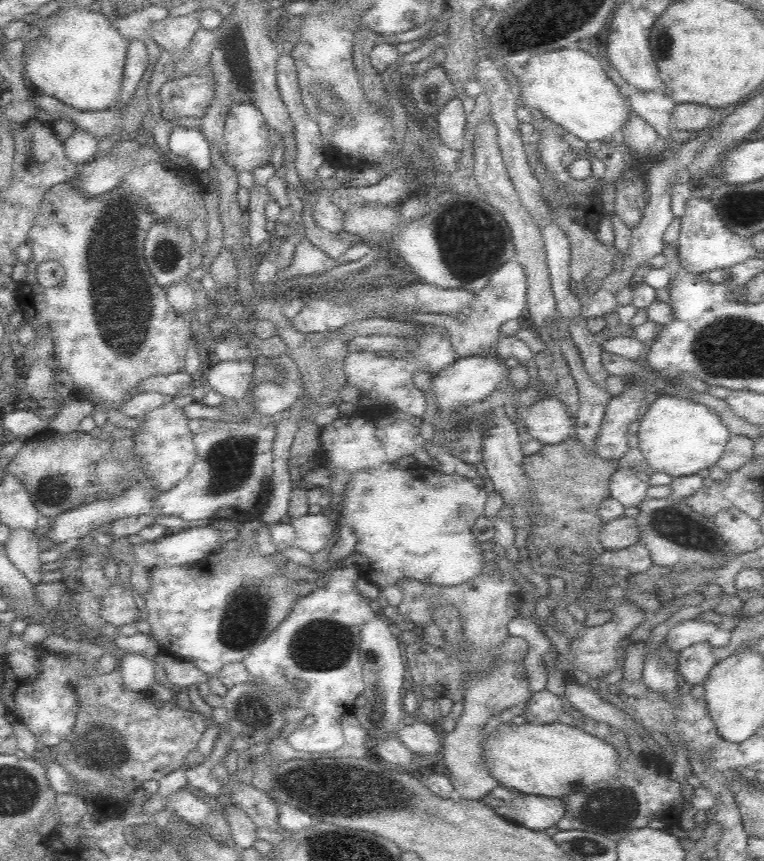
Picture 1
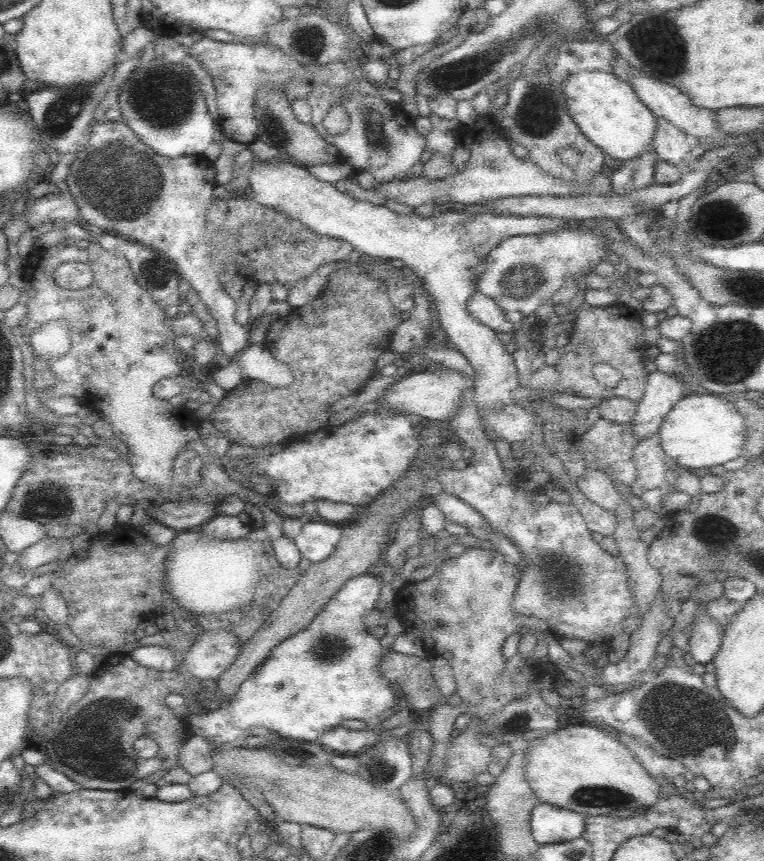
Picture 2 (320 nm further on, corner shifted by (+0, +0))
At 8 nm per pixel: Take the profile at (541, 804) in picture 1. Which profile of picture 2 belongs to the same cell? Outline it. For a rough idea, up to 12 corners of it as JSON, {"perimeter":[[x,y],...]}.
{"perimeter":[[550,804],[532,810],[530,826],[538,844],[582,836],[584,815]]}

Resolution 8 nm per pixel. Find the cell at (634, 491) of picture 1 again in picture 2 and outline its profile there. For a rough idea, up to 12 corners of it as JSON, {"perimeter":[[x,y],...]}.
{"perimeter":[[658,437],[634,446],[636,480],[629,490],[641,496],[666,488],[670,464]]}

